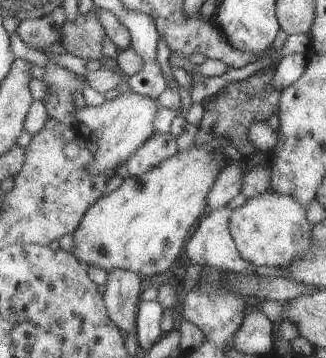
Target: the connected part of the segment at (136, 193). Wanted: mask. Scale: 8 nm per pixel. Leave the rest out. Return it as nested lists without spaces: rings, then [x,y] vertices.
[[[193,143],[189,149],[173,154],[144,175],[129,176],[115,191],[103,196],[89,208],[81,226],[72,234],[74,254],[85,266],[96,265],[108,272],[114,269],[131,270],[140,273],[142,277],[166,272],[182,254],[182,248],[187,245],[186,238],[190,236],[190,230],[198,218],[205,216],[209,192],[229,162],[221,147]]]

